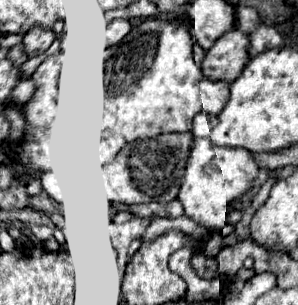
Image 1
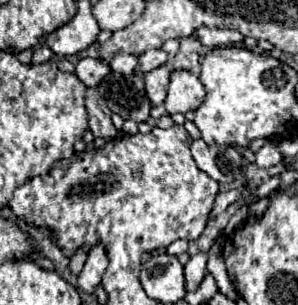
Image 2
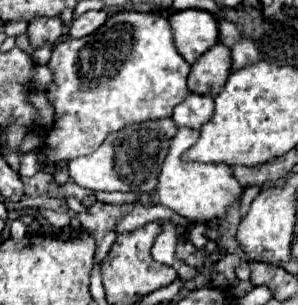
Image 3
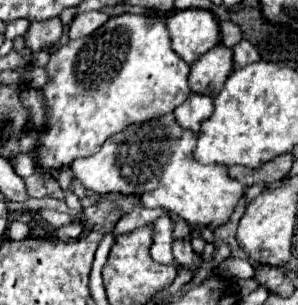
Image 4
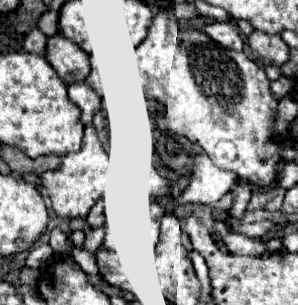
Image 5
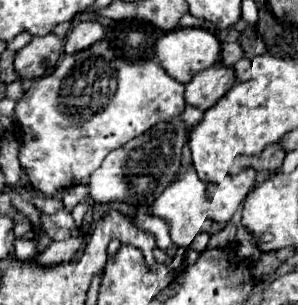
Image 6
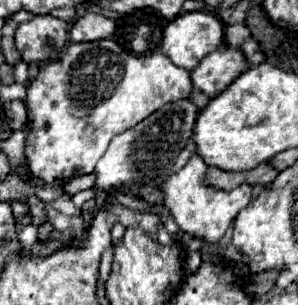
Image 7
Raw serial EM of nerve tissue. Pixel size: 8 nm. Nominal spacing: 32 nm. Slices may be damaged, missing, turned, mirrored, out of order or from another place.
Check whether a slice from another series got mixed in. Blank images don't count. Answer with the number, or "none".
2

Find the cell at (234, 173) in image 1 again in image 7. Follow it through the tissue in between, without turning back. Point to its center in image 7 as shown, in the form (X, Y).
(206, 211)

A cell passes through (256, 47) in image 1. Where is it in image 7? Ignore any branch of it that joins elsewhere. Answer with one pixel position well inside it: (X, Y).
(254, 55)

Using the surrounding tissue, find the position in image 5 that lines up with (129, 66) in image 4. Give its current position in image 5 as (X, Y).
(186, 77)

